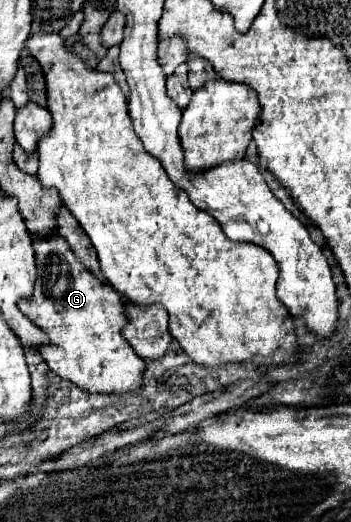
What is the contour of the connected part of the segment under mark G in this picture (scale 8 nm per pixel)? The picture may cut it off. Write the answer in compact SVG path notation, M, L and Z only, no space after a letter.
M60 235L50 239L34 237L34 249L38 279L32 297L24 297L18 307L50 337L50 345L40 347L40 355L50 371L86 393L140 393L146 361L134 353L122 335L128 317L120 293L94 279L92 273L76 261Z

